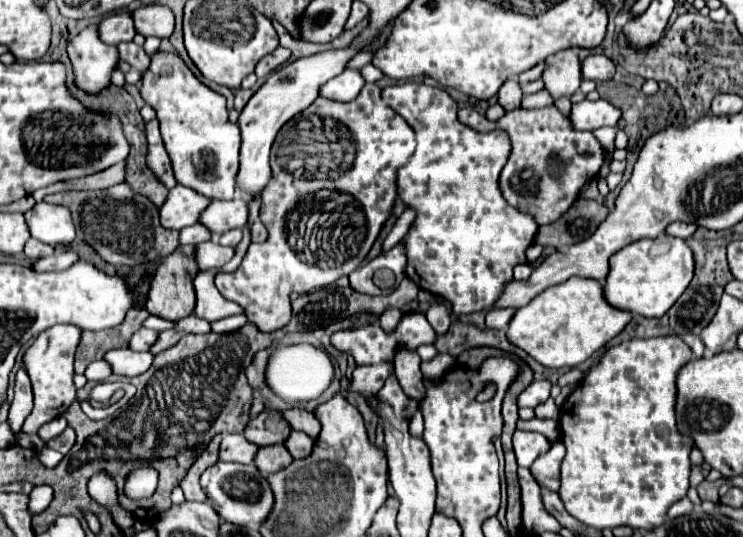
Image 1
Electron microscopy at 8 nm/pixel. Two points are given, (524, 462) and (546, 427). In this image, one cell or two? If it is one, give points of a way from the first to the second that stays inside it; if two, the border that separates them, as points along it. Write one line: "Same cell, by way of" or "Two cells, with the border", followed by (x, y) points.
Two cells, with the border (518, 427), (522, 431), (538, 432), (543, 434), (543, 436), (550, 438)

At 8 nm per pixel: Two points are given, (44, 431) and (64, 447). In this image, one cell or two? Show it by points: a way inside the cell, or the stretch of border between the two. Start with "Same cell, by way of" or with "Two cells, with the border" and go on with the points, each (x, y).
Two cells, with the border (46, 444), (49, 440), (59, 436), (68, 425)

